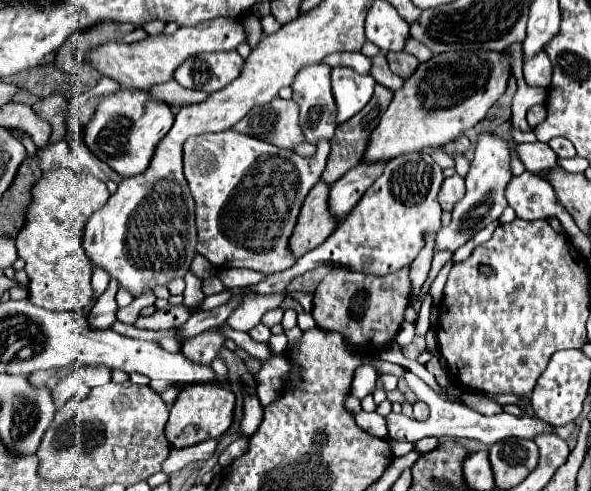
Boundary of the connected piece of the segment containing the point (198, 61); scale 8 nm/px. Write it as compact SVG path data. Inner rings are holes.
M236 50L228 52L200 52L186 58L174 72L174 80L192 90L204 90L208 94L222 90L234 78L238 78L244 60Z

